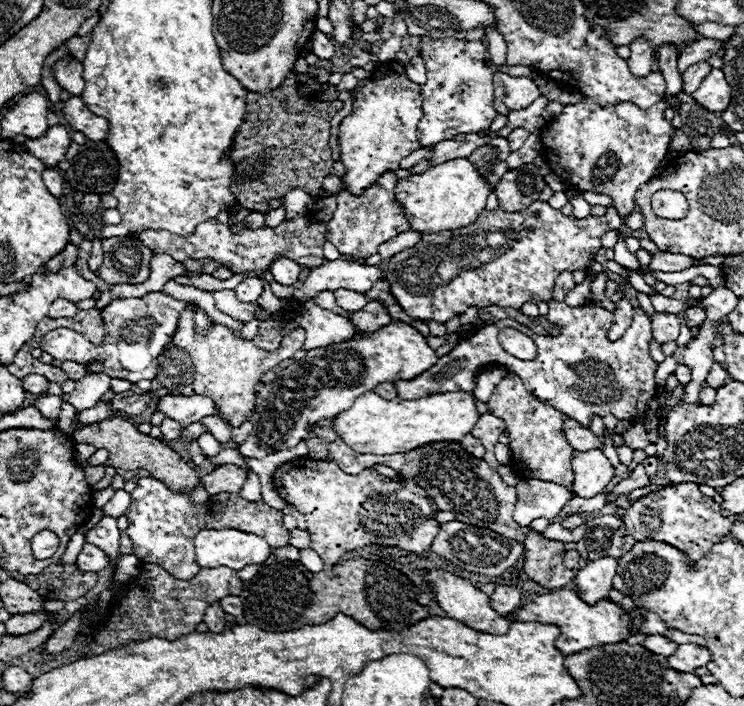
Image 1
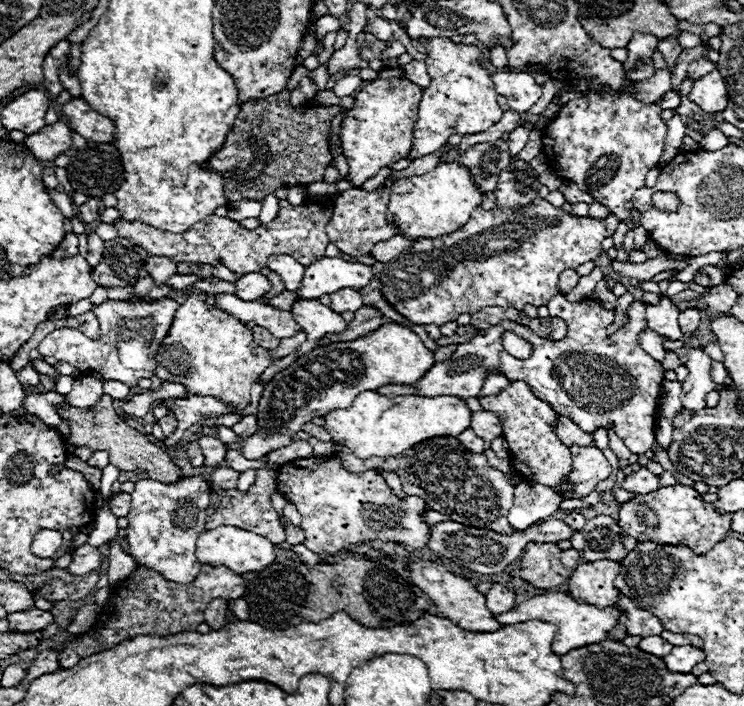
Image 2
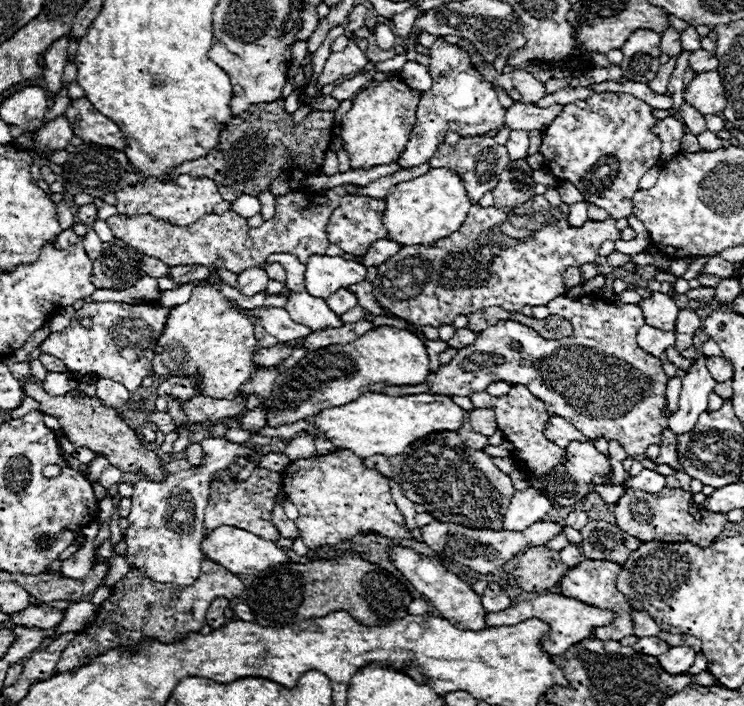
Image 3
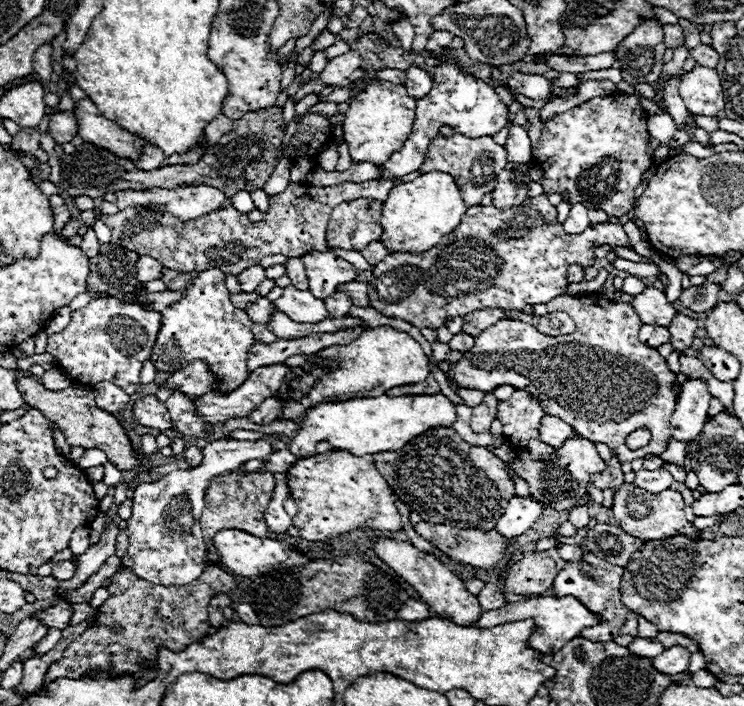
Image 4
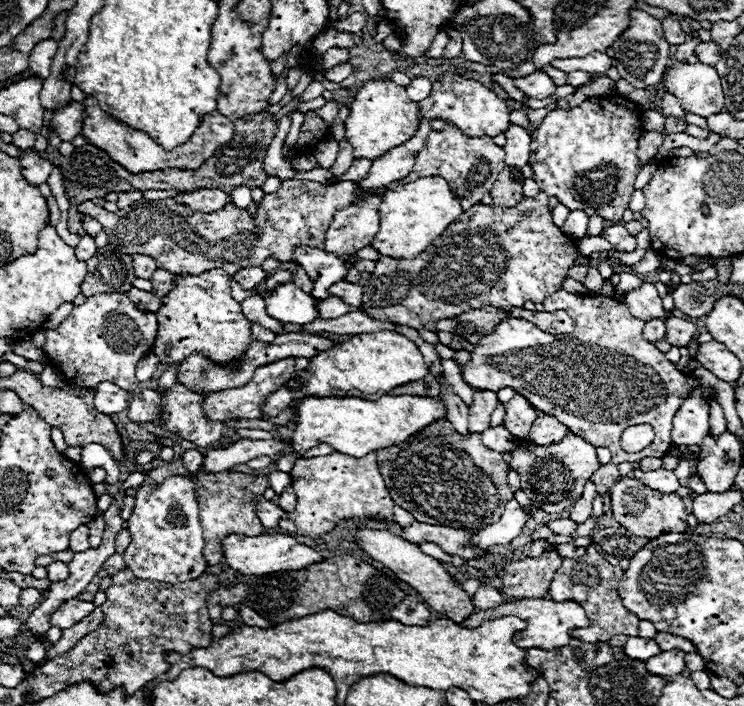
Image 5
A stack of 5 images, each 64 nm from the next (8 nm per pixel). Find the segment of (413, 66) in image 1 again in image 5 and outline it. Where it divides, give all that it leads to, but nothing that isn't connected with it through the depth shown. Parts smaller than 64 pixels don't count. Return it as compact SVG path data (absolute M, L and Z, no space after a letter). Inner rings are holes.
M416 76L406 86L406 92L408 92L408 98L412 98L414 102L420 102L432 92L432 82L428 78L424 78L424 76Z

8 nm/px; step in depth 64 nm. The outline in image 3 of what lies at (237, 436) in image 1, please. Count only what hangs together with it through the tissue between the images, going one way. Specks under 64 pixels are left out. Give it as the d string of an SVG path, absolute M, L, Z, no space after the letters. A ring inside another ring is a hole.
M260 406L260 408L256 408L256 410L248 412L248 414L242 418L242 420L240 420L240 424L238 424L238 428L242 428L242 430L248 430L248 432L256 434L256 432L264 426L264 420L266 420L266 416L264 416L264 408Z

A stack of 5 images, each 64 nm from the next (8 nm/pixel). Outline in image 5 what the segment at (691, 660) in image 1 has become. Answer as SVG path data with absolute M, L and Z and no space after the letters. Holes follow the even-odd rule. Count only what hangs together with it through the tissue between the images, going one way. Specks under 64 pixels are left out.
M674 648L674 650L666 650L660 652L656 658L650 658L646 662L646 668L652 674L660 674L660 676L674 676L674 674L682 674L686 668L686 652Z

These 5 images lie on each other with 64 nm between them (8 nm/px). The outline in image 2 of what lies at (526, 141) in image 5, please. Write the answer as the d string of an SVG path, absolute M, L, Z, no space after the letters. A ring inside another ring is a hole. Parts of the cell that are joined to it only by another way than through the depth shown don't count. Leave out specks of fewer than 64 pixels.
M516 128L516 130L510 132L510 136L508 136L508 146L510 146L510 150L512 150L512 156L518 154L518 152L526 146L526 140L528 140L528 130L524 130L524 128Z

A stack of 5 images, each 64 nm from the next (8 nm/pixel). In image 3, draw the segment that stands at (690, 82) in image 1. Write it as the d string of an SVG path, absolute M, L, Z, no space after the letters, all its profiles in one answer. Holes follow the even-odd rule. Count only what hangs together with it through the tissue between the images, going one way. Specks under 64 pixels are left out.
M694 50L692 52L692 58L690 58L690 68L700 74L700 72L706 72L706 70L716 70L718 68L718 60L716 56L710 56L706 50Z

